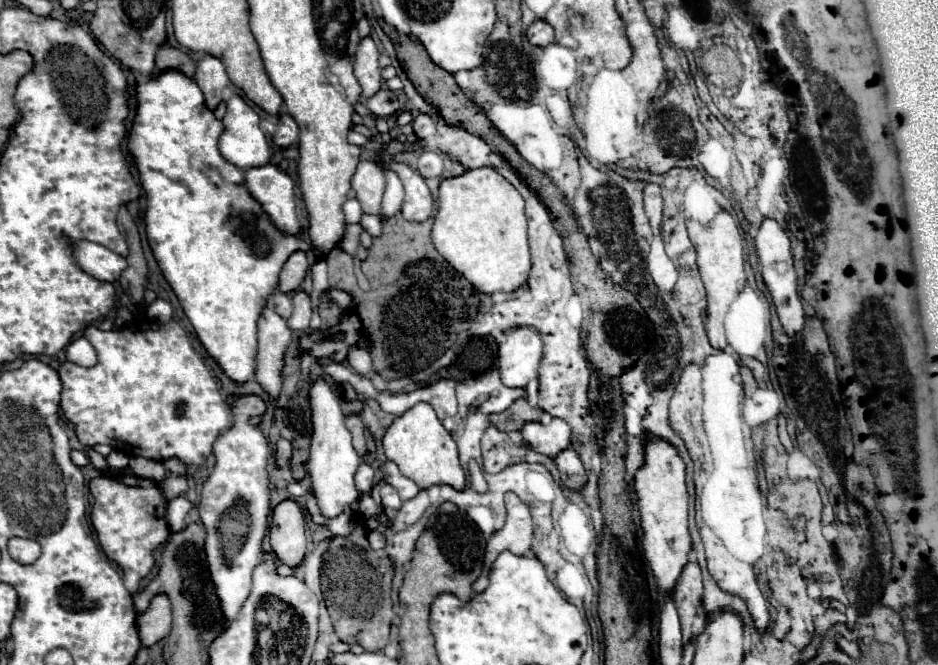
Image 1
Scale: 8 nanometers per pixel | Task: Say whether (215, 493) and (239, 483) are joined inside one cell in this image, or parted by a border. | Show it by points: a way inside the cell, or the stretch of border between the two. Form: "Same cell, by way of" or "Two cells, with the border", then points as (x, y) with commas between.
Same cell, by way of (213, 484)

